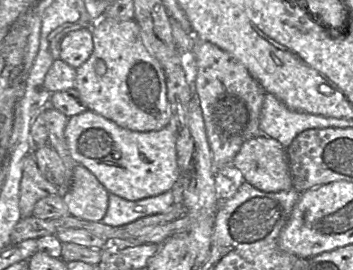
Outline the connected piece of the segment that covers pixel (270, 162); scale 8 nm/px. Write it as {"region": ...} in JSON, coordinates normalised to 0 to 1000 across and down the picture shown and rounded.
{"region":[[[754,500],[700,519],[660,589],[688,667],[748,711],[793,711],[830,693],[813,552]]]}

